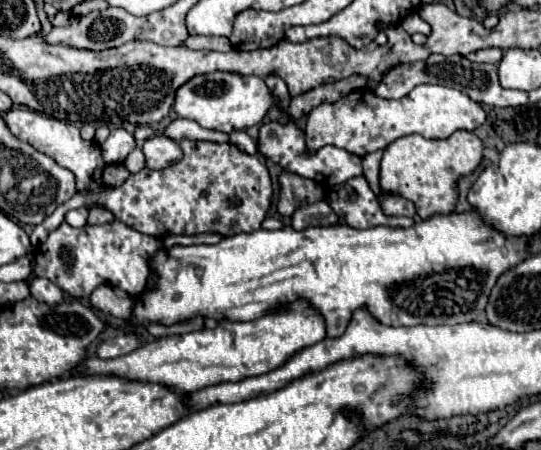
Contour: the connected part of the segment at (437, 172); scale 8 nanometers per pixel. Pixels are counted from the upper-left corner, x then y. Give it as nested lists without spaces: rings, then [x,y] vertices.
[[[457,131],[449,139],[425,139],[421,135],[407,135],[393,141],[381,159],[381,191],[405,197],[415,203],[421,219],[433,213],[453,213],[459,199],[459,179],[471,175],[483,161],[483,143],[475,133]]]

